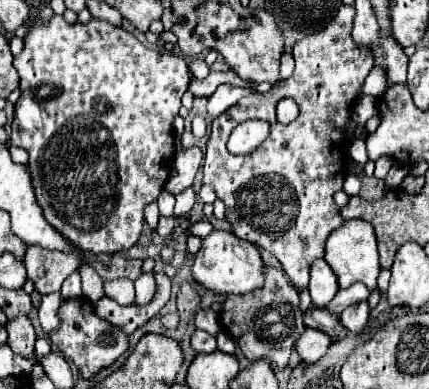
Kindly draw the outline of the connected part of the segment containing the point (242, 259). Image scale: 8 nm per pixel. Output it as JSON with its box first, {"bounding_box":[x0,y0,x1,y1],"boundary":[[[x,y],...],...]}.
{"bounding_box":[191,232,263,294],"boundary":[[[211,232],[197,252],[191,274],[195,282],[205,286],[207,290],[215,294],[243,294],[259,288],[263,284],[263,260],[259,254],[259,248],[247,240],[239,240],[231,232]]]}

